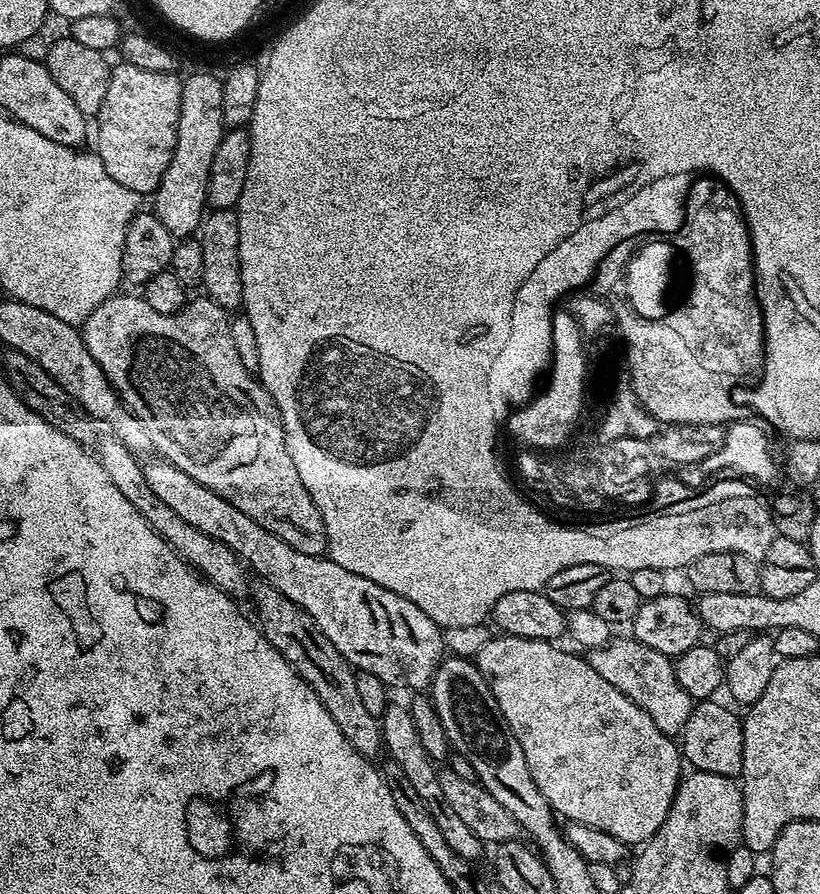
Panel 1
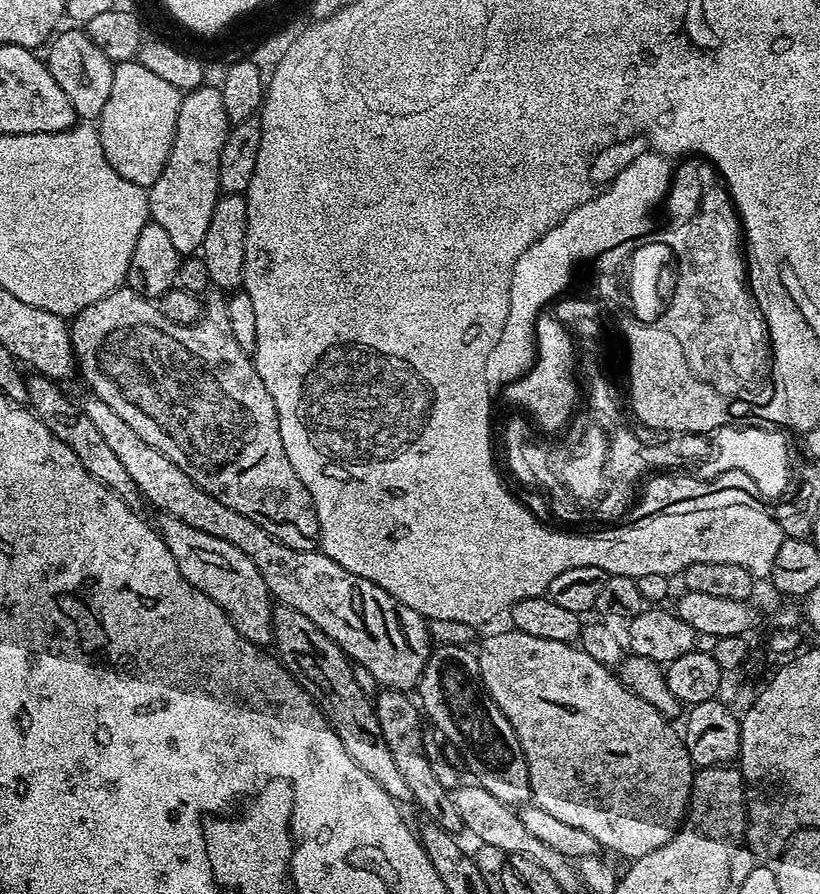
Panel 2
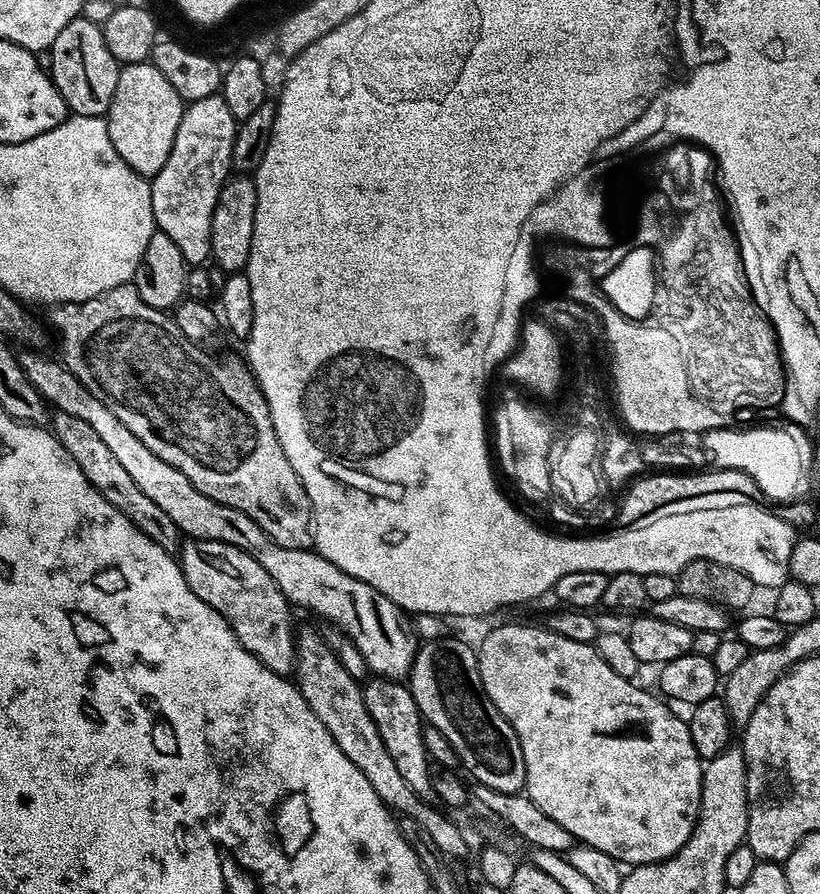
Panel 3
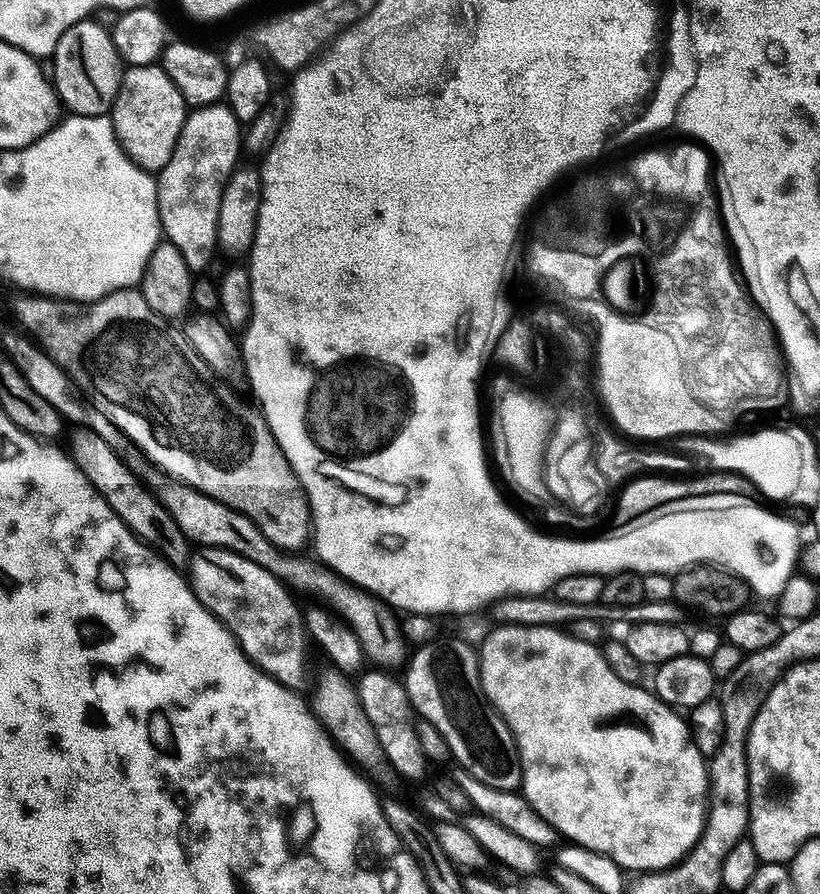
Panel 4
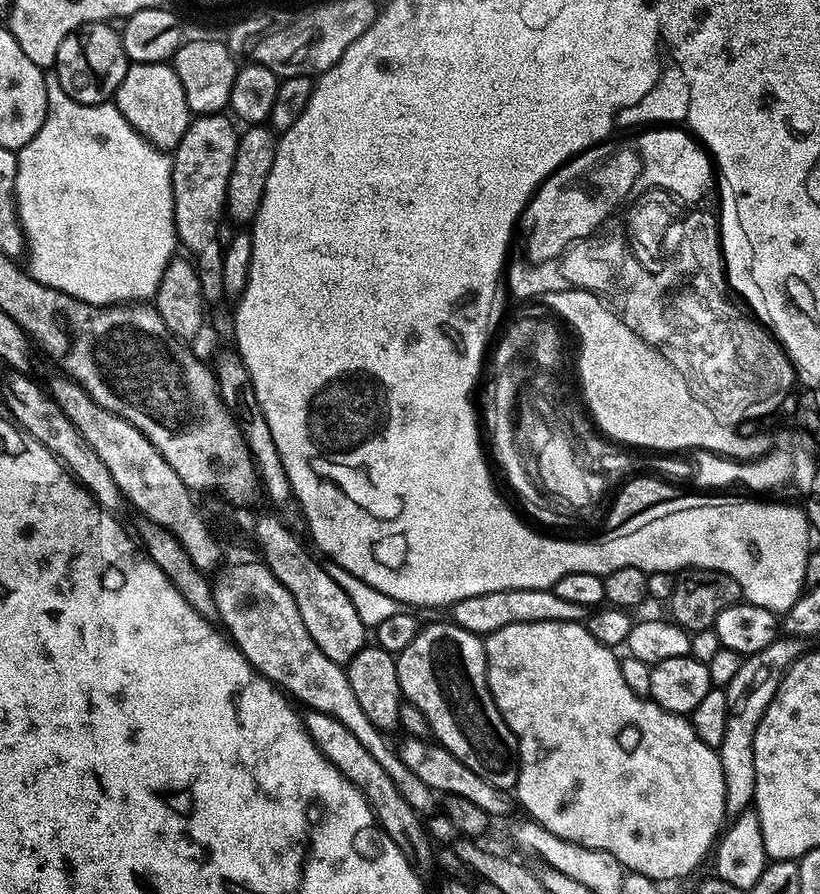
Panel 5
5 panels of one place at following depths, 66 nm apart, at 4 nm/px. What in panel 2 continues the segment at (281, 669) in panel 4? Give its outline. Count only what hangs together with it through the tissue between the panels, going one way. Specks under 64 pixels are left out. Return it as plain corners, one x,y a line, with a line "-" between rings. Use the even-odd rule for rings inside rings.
159,513
157,517
156,529
166,543
167,549
170,550
179,573
199,592
206,594
224,610
240,636
245,637
252,644
269,645
273,641
274,600
265,579
262,578
261,571
254,562
230,542
198,530
197,527
190,526
180,518
174,518
168,513

